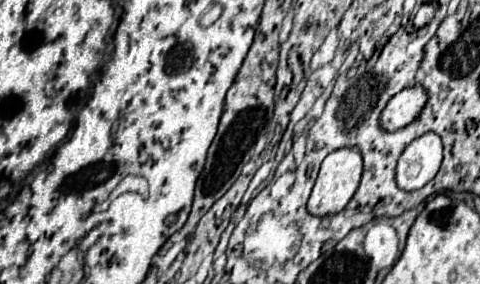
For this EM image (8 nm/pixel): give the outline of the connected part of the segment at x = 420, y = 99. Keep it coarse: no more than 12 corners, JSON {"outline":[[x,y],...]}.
{"outline":[[420,85],[400,91],[380,117],[398,131],[420,117],[428,93]]}

